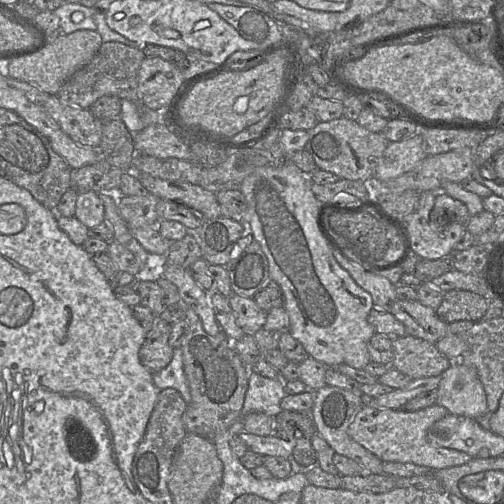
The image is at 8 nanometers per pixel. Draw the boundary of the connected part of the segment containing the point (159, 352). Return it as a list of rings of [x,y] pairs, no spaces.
[[[156,316],[152,329],[140,348],[141,363],[153,374],[165,368],[171,361],[174,348],[169,344],[171,324]]]

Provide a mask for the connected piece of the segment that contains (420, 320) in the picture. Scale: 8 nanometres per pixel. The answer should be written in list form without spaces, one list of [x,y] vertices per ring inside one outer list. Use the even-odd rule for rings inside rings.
[[[398,299],[390,313],[403,323],[409,336],[436,343],[448,334],[449,323],[441,320],[434,309],[418,300]]]

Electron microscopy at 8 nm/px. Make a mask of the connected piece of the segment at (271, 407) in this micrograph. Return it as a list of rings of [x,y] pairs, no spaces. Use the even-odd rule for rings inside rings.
[[[250,371],[242,416],[252,412],[262,412],[275,417],[282,411],[280,402],[284,396],[286,396],[284,381],[280,377],[272,379]]]

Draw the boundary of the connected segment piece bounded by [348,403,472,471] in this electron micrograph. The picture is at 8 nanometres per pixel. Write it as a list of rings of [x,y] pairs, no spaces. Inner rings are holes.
[[[365,403],[349,425],[348,434],[384,463],[413,463],[432,471],[461,466],[472,460],[472,457],[465,452],[433,446],[428,442],[429,429],[448,413],[444,406],[437,403],[418,411],[376,408]]]

